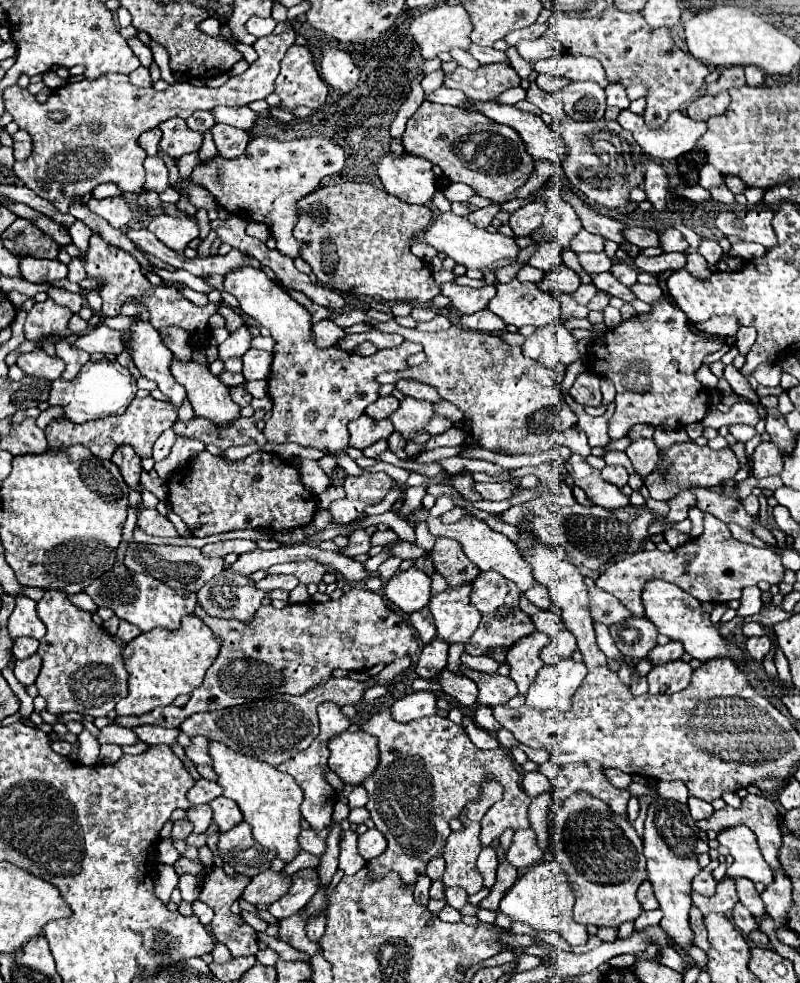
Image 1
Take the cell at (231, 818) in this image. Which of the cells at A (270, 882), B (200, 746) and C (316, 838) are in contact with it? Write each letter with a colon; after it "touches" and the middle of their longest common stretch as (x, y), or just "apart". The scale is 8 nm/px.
A: apart
B: apart
C: apart

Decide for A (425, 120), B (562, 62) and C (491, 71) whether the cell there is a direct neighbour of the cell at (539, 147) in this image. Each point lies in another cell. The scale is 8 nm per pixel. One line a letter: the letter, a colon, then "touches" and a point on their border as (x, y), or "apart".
A: touches (525, 149)
B: apart
C: touches (484, 101)

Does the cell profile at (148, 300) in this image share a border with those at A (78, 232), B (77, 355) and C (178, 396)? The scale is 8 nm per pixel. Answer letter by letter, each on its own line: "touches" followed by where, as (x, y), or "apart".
A: touches (87, 248)
B: apart
C: touches (154, 327)

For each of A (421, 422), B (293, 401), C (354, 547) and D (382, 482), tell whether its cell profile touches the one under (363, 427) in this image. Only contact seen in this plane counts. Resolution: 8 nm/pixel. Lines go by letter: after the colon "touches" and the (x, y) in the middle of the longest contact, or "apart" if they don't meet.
A: touches (392, 424)
B: touches (348, 429)
C: apart
D: apart

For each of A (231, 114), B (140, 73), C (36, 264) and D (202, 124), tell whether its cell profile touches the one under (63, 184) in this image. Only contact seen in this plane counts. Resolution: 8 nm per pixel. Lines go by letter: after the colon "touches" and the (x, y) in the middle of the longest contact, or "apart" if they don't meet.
A: touches (228, 105)
B: touches (136, 85)
C: apart
D: touches (196, 111)

